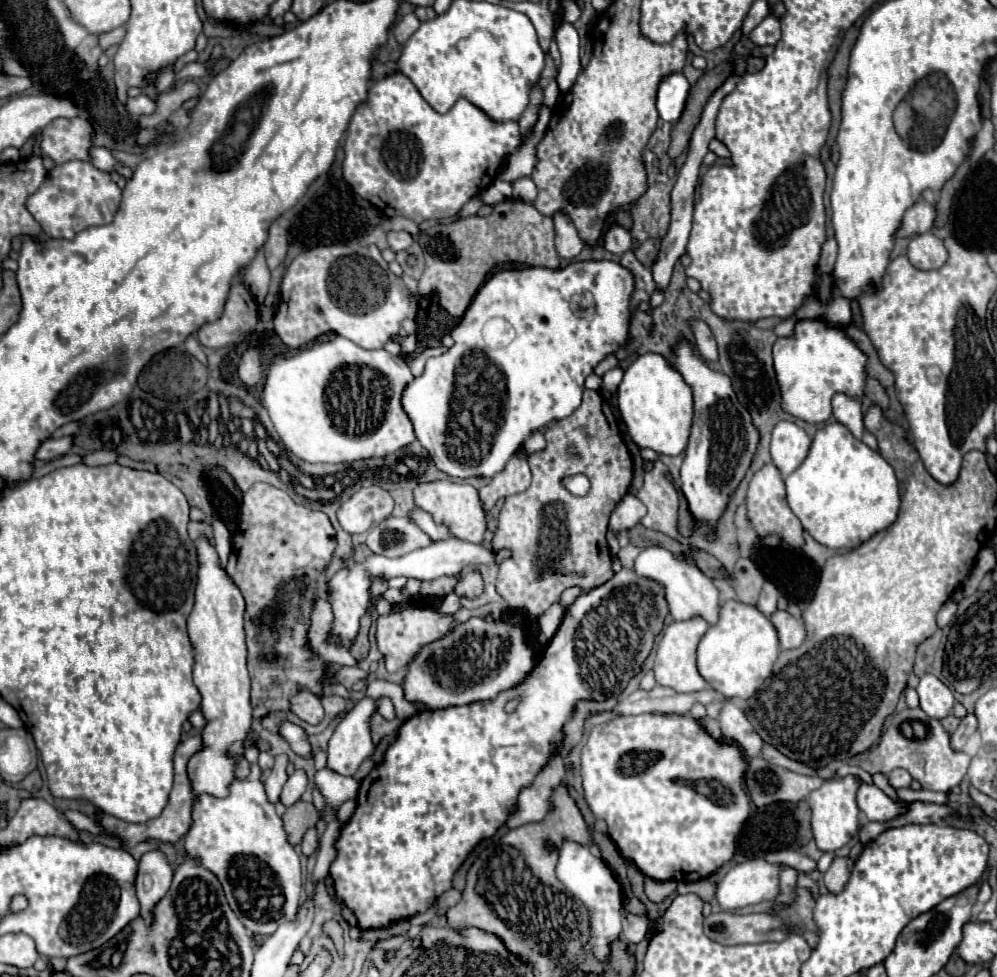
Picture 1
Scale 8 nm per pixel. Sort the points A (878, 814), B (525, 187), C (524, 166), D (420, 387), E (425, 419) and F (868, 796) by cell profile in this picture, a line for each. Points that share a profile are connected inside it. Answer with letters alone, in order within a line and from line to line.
A F
B
C
D E

